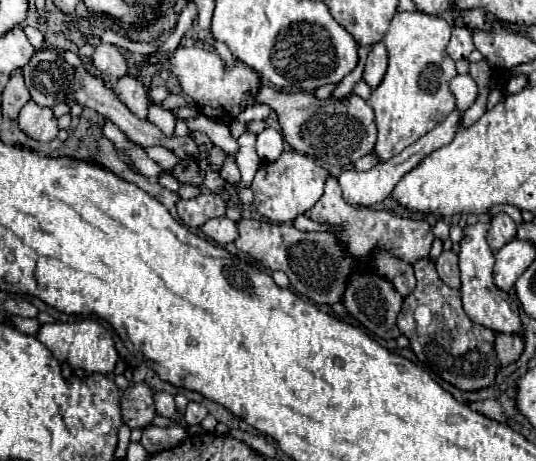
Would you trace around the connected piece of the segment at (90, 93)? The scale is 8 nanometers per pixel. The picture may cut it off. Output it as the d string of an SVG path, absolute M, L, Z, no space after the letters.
M43 48L43 50L35 52L33 58L23 66L23 76L25 76L25 84L27 84L29 92L31 92L31 100L37 102L39 106L49 106L49 108L53 108L53 106L59 104L59 102L65 102L65 104L69 104L69 106L81 104L81 106L91 108L91 110L95 110L97 114L109 118L111 122L115 122L115 124L121 128L121 132L123 132L129 140L137 142L137 144L143 146L143 148L161 144L161 146L171 148L181 160L197 160L197 158L199 158L199 148L197 148L197 144L193 142L191 136L185 136L185 138L177 138L177 136L175 136L175 138L167 138L167 136L165 136L157 126L153 126L149 120L137 118L137 116L117 98L117 94L115 94L111 88L105 86L103 78L99 78L99 76L95 76L95 74L89 74L85 68L75 68L75 66L71 66L69 62L65 62L65 60L59 56L57 50Z

